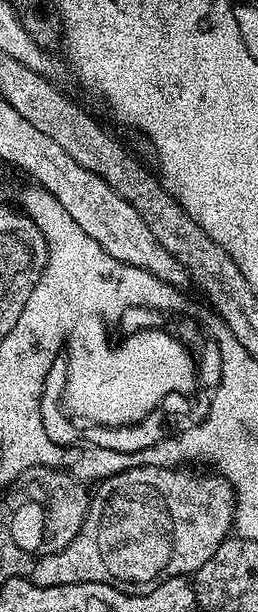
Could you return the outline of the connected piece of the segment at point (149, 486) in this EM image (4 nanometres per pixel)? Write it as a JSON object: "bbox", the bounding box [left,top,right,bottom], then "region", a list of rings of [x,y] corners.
{"bbox":[30,466,235,596],"region":[[[127,466],[117,475],[98,481],[96,488],[99,489],[96,492],[94,489],[90,497],[85,522],[81,522],[77,538],[73,538],[73,542],[69,542],[69,546],[60,552],[40,555],[31,565],[30,580],[42,588],[66,584],[108,584],[128,596],[140,596],[152,592],[167,573],[190,577],[198,568],[205,566],[205,562],[217,554],[217,546],[232,535],[235,491],[224,476],[207,470],[186,472],[185,469],[183,466]]]}

